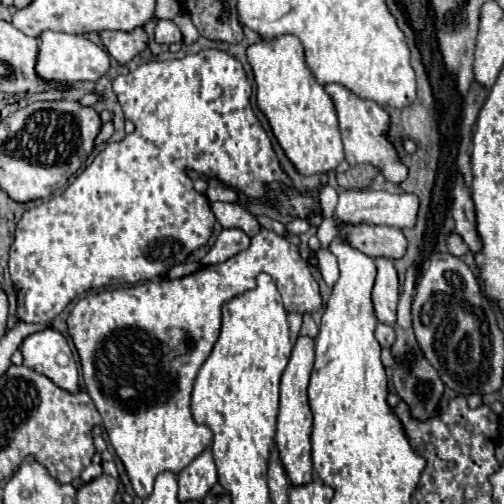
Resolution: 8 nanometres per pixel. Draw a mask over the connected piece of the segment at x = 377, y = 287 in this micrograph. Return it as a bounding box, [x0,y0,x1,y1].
[372,258,398,326]

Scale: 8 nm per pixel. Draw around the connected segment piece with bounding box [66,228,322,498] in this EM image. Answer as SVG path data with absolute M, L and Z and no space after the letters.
M262 228L254 238L252 238L252 244L248 250L236 254L234 258L222 262L222 264L212 264L212 266L202 266L200 270L196 270L194 274L190 276L184 276L184 278L178 278L178 280L158 280L158 282L144 282L144 284L138 284L138 286L128 286L128 288L116 288L116 290L102 290L102 292L92 292L88 294L86 298L78 300L76 306L72 308L70 316L68 316L68 332L72 336L72 342L78 350L78 356L80 356L80 366L82 366L82 378L84 378L84 384L86 384L86 390L92 398L92 402L96 404L102 420L106 422L106 432L108 432L108 438L110 438L110 444L114 446L118 458L124 462L126 466L126 474L132 482L132 488L134 492L140 496L140 498L148 498L148 494L152 494L152 486L154 486L154 480L160 472L164 470L172 470L174 474L178 474L182 468L186 468L202 450L210 448L212 446L212 430L204 424L198 424L194 422L192 418L192 412L190 412L190 394L192 394L192 386L194 386L194 378L200 370L200 366L204 364L204 360L208 358L208 354L212 352L212 346L214 342L218 340L218 332L220 332L220 308L226 300L234 298L236 294L242 294L246 290L252 290L256 286L256 274L258 272L266 272L274 278L276 286L278 286L278 292L282 296L282 302L284 302L284 308L288 312L314 312L314 310L320 310L322 308L322 300L320 300L320 292L318 292L318 284L314 282L308 266L304 264L304 260L300 258L300 252L298 252L298 246L290 244L286 238L280 238L278 234L274 234L272 230L266 230Z

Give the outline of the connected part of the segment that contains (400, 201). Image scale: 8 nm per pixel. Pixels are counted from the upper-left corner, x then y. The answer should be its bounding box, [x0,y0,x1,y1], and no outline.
[336,190,418,228]

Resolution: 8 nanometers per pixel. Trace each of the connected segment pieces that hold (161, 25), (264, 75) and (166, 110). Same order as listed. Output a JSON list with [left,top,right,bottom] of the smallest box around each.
[[154,20,182,44],[246,34,344,176],[10,50,292,326]]

